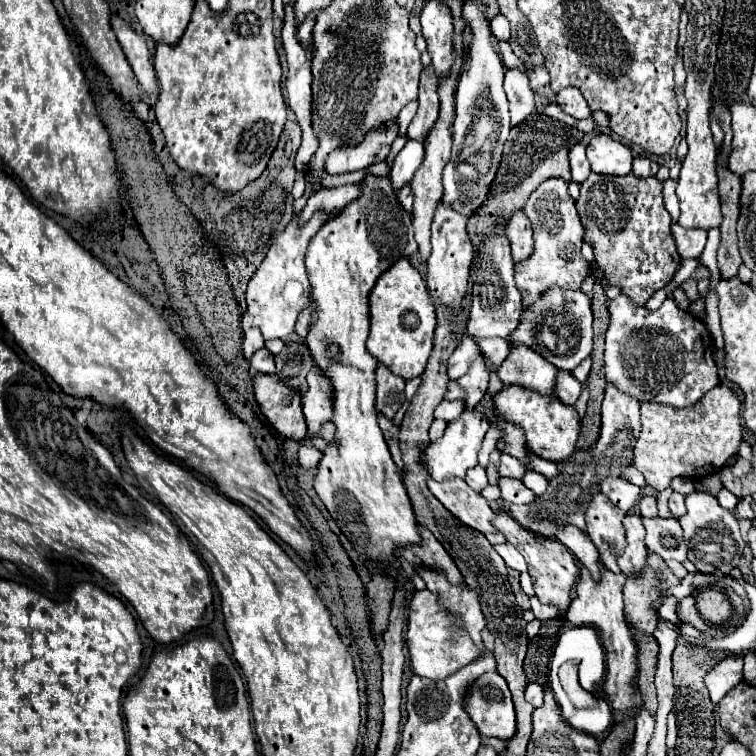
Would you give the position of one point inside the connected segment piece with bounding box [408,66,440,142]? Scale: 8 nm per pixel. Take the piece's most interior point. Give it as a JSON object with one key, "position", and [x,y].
{"position":[429,108]}

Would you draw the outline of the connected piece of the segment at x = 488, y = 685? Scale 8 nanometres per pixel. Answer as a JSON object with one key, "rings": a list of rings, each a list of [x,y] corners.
{"rings":[[[490,672],[488,676],[480,676],[480,680],[472,684],[466,708],[482,736],[502,742],[514,738],[516,710],[508,684],[500,674]]]}

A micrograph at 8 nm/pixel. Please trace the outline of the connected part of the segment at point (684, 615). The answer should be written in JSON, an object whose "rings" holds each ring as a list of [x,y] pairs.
{"rings":[[[686,596],[686,598],[682,598],[680,602],[678,602],[678,618],[682,620],[682,622],[686,622],[686,624],[692,624],[694,628],[698,628],[700,632],[708,632],[708,624],[700,618],[700,614],[698,614],[698,610],[696,610],[696,602],[694,602],[694,596]]]}

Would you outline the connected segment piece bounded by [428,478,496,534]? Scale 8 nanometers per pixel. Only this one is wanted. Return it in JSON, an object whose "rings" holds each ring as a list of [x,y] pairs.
{"rings":[[[448,478],[444,482],[428,480],[430,492],[448,508],[460,522],[466,526],[482,532],[482,534],[496,534],[496,528],[492,526],[494,510],[488,504],[488,500],[474,492],[464,480],[460,478]]]}

